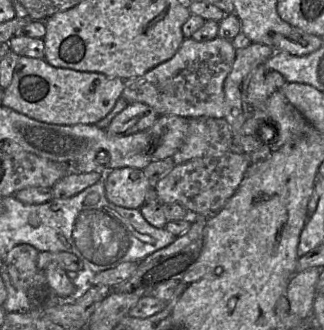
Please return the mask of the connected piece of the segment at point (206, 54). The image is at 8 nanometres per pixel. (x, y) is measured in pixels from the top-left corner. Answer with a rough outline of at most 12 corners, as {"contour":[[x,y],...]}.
{"contour":[[185,38],[124,80],[159,116],[224,118],[232,41]]}

